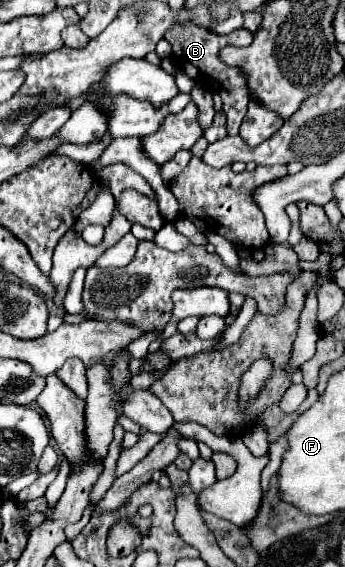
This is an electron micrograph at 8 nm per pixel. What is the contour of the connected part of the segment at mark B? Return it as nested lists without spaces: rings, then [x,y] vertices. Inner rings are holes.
[[[174,26],[174,30],[170,30],[170,34],[166,34],[166,40],[172,44],[172,62],[184,70],[196,84],[204,84],[210,86],[212,90],[216,90],[222,96],[222,110],[226,114],[226,130],[228,136],[238,136],[240,134],[240,124],[246,116],[246,106],[250,100],[250,92],[246,86],[246,74],[240,68],[228,66],[220,60],[220,50],[224,46],[248,46],[252,42],[254,34],[246,28],[238,28],[226,36],[222,34],[214,34],[208,32],[200,26]]]

